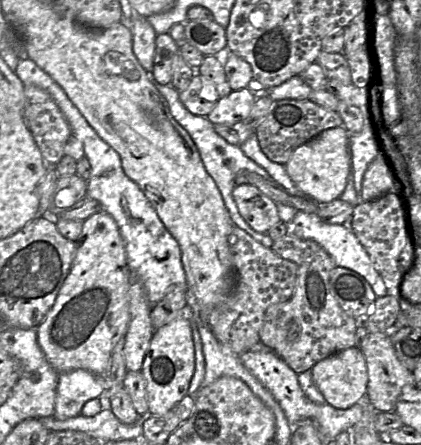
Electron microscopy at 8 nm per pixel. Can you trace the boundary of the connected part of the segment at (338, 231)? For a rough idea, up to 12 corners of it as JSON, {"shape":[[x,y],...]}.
{"shape":[[297,211],[289,232],[315,241],[336,266],[363,276],[376,297],[383,278],[351,228]]}

